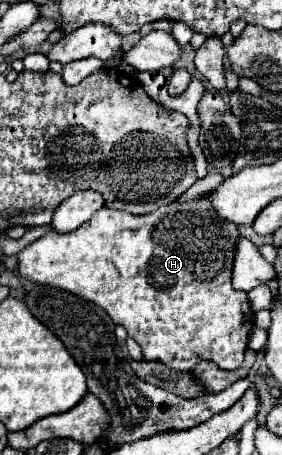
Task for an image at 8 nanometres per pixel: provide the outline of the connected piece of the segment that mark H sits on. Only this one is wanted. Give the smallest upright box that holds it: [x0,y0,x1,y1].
[17,200,255,370]

